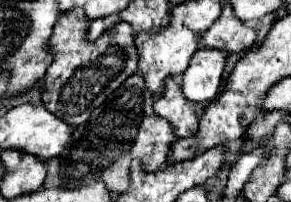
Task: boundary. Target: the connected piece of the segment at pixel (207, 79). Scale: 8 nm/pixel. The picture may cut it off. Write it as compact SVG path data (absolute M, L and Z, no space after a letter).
M197 48L189 68L183 72L181 90L191 102L211 102L221 86L225 54L215 48Z

